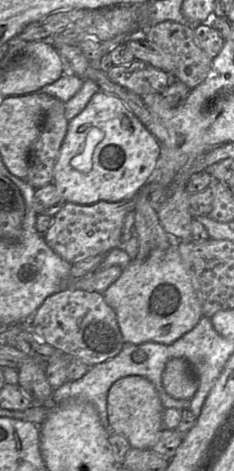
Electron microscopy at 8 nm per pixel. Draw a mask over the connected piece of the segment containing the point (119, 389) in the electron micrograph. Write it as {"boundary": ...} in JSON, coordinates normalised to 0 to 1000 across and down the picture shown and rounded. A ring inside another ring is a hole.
{"boundary":[[[607,798],[513,803],[457,837],[462,911],[526,926],[564,951],[645,953],[697,913],[701,864],[658,817]]]}

